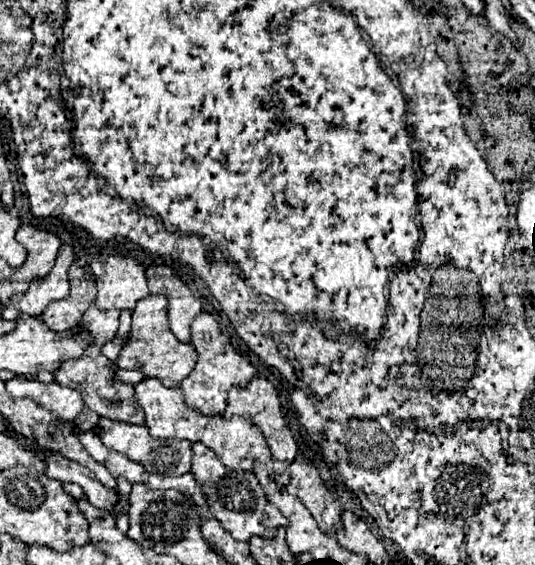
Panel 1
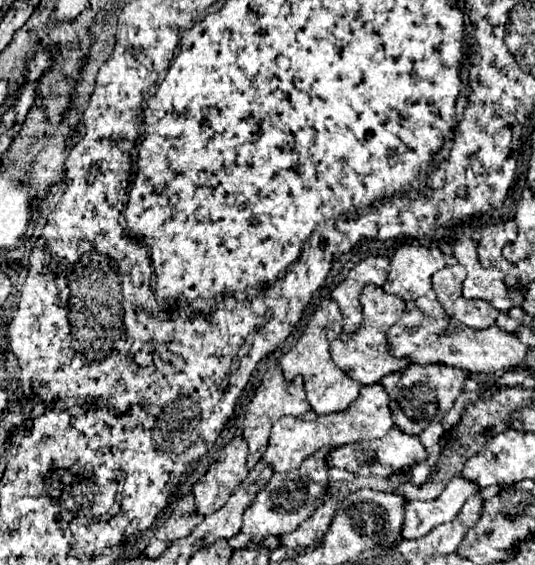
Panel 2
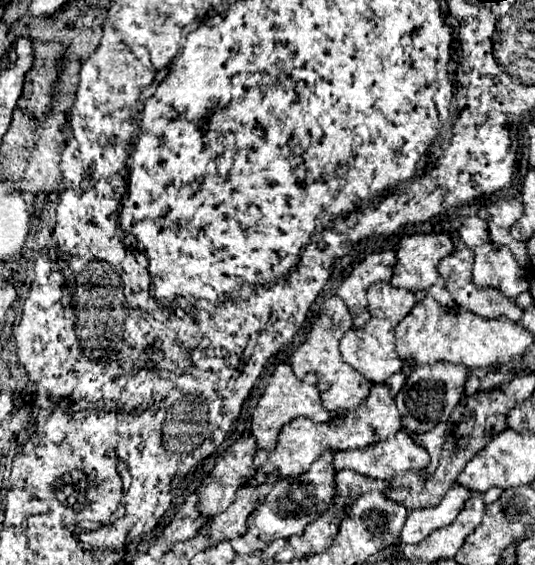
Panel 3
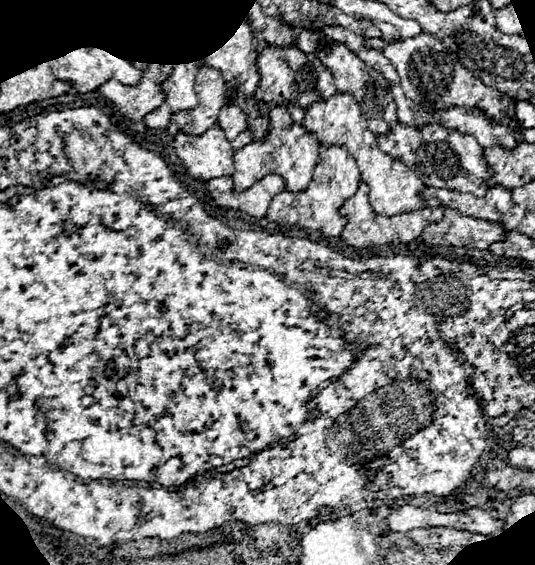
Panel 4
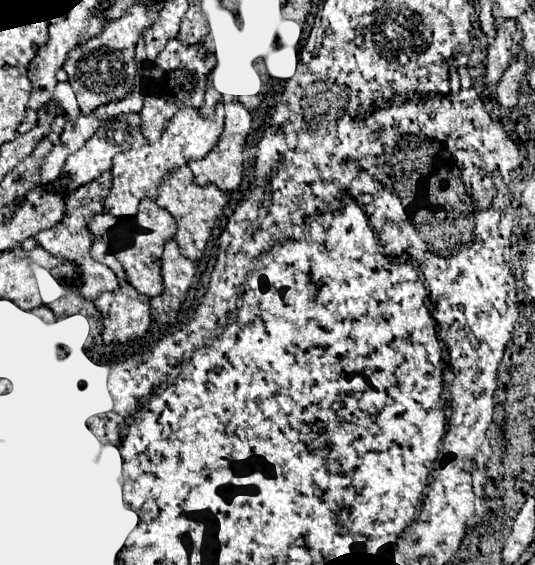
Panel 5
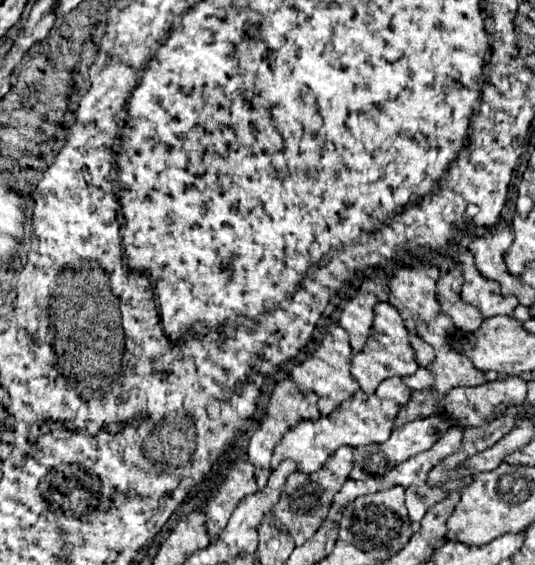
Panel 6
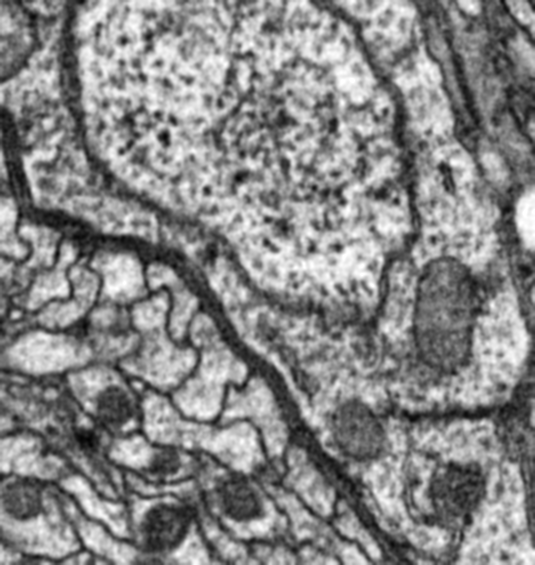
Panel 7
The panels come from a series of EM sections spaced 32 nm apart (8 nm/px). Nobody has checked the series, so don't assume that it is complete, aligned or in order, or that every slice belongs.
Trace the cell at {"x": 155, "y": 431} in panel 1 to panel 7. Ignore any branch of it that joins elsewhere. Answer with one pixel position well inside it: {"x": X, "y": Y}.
{"x": 237, "y": 447}

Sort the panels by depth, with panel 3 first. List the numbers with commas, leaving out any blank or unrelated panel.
3, 2, 7, 4, 1, 5, 6

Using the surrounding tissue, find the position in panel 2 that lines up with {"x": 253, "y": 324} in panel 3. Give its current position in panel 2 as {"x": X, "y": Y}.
{"x": 248, "y": 322}

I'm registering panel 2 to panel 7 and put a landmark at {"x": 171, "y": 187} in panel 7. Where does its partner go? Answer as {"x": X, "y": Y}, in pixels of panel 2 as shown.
{"x": 365, "y": 185}

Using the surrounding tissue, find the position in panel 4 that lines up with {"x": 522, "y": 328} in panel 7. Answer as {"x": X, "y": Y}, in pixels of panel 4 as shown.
{"x": 427, "y": 486}

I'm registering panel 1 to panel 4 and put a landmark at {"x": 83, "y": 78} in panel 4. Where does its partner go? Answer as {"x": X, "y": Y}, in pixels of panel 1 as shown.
{"x": 6, "y": 214}

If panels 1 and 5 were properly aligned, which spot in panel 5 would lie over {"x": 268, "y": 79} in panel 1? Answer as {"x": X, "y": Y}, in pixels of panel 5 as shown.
{"x": 321, "y": 475}

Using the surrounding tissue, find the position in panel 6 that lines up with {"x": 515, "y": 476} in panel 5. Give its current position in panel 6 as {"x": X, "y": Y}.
{"x": 69, "y": 42}

